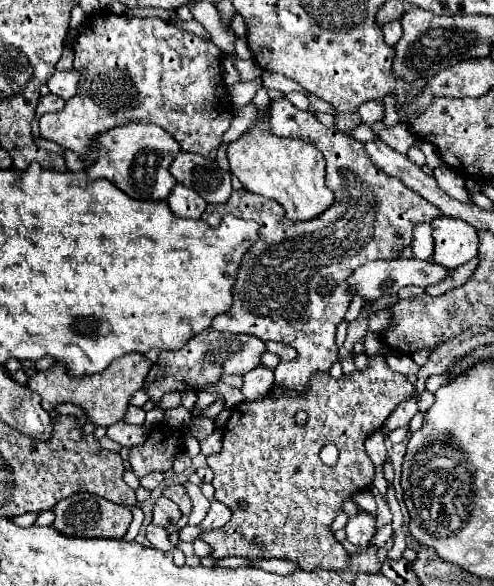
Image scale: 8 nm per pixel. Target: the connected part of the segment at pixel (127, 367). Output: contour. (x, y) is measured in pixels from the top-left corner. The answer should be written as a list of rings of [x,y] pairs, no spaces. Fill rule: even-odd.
[[[129,353],[129,355],[123,355],[121,359],[115,359],[105,371],[83,377],[81,381],[73,381],[73,377],[69,377],[65,369],[61,369],[61,365],[51,365],[47,371],[33,375],[27,381],[27,387],[41,395],[41,405],[45,411],[53,411],[61,403],[73,403],[85,411],[89,423],[97,427],[99,425],[105,427],[105,425],[117,423],[125,415],[129,399],[133,397],[137,389],[141,389],[145,381],[145,373],[149,369],[151,369],[151,363],[141,353],[135,353],[135,355]]]

